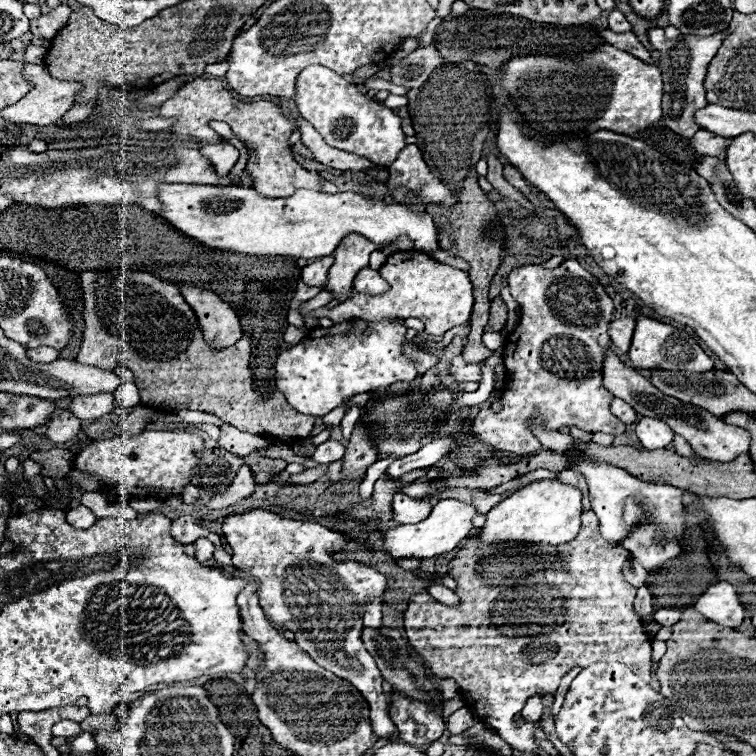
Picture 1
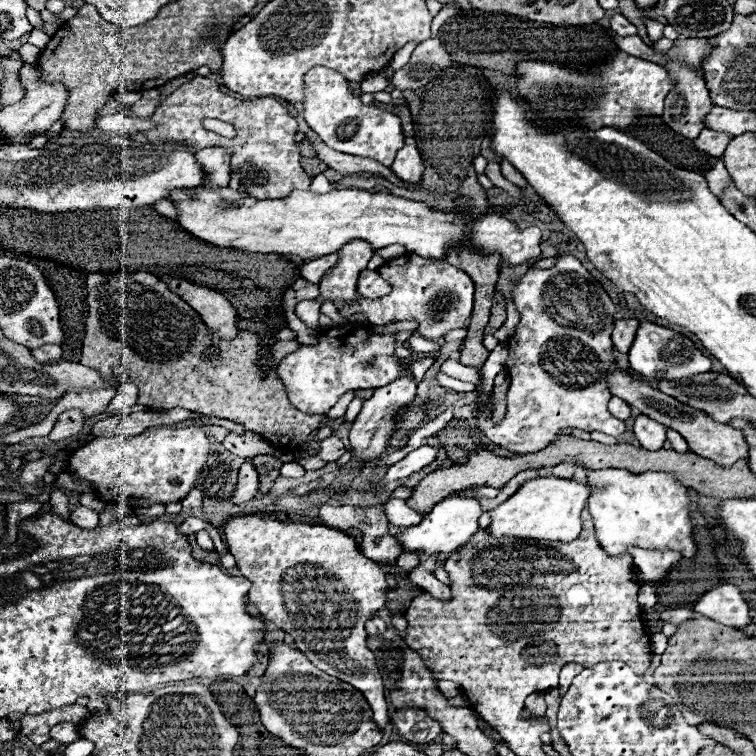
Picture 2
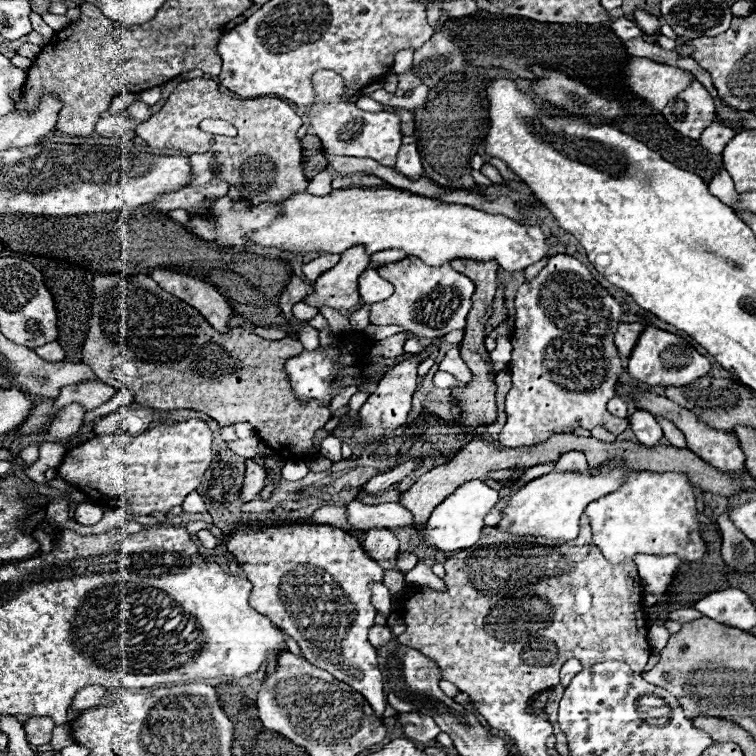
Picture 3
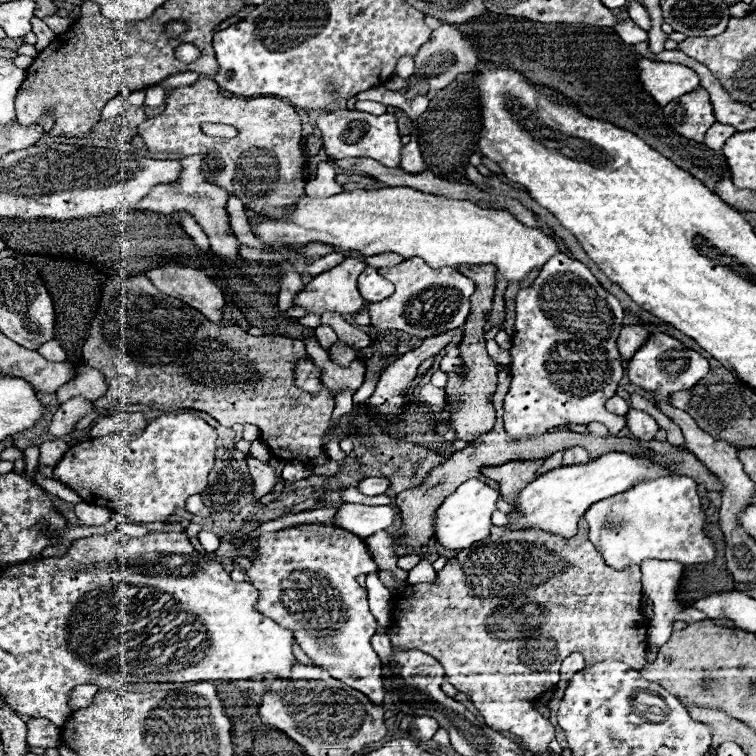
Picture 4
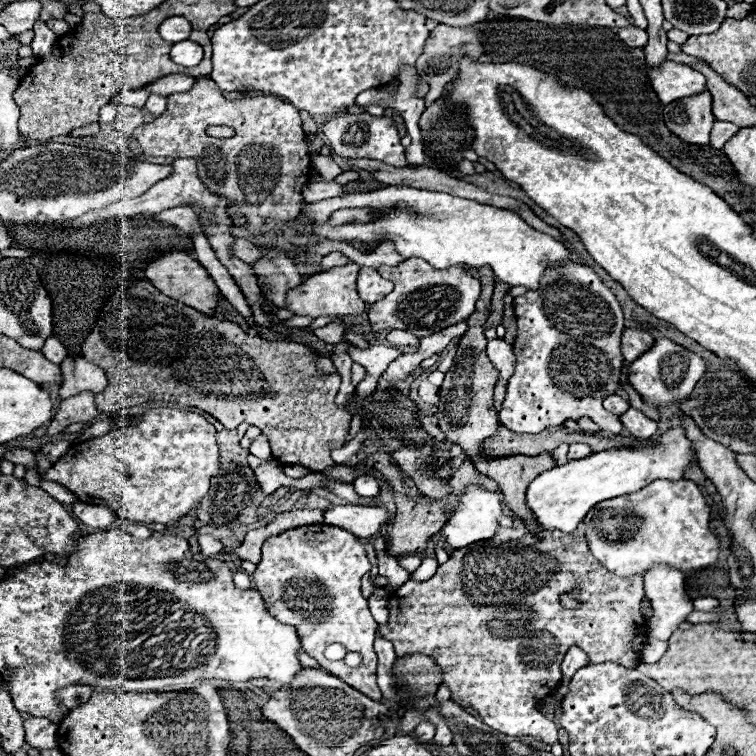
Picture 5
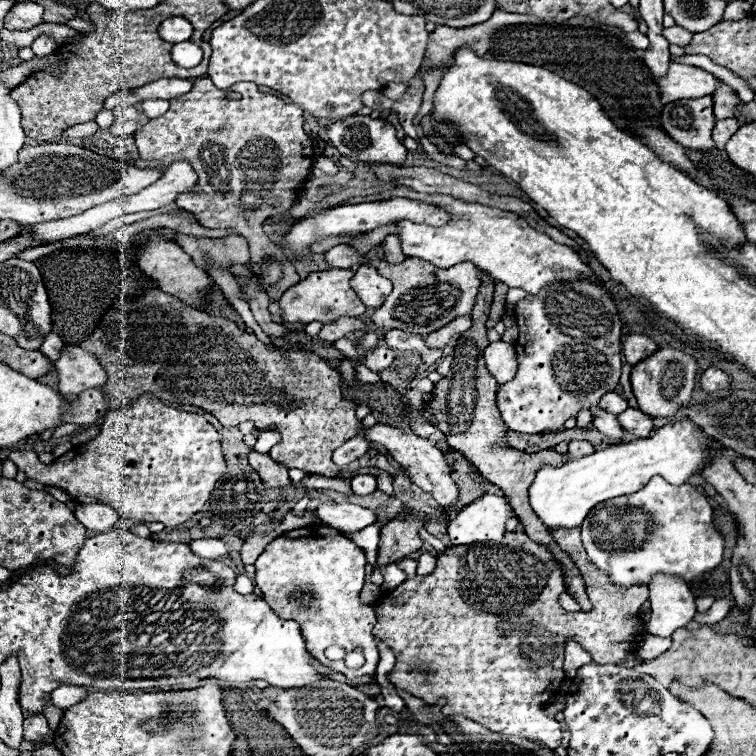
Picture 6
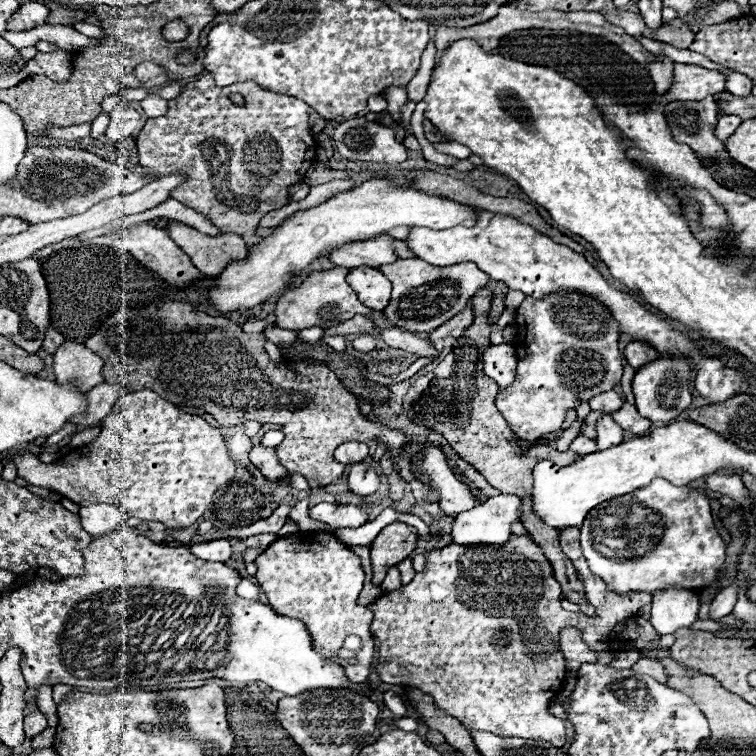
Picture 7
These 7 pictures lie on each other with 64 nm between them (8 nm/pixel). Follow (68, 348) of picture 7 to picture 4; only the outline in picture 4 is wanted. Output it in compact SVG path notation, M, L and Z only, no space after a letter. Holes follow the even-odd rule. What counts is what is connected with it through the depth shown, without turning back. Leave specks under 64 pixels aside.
M78 364L78 376L72 382L64 384L56 392L56 396L58 396L58 402L60 404L64 404L68 398L76 398L76 396L82 396L90 404L94 404L106 392L108 392L108 384L104 382L102 374L98 370L88 368L86 364Z

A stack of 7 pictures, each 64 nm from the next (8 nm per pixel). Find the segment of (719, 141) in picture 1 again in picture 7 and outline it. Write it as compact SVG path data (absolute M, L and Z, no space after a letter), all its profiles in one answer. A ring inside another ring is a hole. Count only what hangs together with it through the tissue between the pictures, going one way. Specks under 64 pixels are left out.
M734 114L720 116L720 118L718 118L718 124L716 124L716 138L718 138L720 142L726 142L740 124L742 124L742 120L736 118Z

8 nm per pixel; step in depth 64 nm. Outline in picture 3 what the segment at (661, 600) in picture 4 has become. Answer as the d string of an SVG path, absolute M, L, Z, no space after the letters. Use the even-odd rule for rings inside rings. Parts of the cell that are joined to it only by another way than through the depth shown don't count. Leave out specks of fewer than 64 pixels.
M636 554L634 558L644 590L656 594L658 606L664 606L664 594L670 586L672 574L676 572L680 560L678 556L656 556L656 554ZM654 624L650 630L648 630L648 640L650 640L650 646L652 646L652 652L660 654L668 642L670 634L666 632L666 628L662 624Z

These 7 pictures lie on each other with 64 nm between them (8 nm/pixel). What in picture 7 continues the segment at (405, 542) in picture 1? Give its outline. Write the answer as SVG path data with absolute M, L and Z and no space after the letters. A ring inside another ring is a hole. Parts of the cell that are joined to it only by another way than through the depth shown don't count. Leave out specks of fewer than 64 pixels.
M500 494L486 498L472 510L456 516L452 526L454 544L502 544L510 538L510 524L518 520L520 498Z

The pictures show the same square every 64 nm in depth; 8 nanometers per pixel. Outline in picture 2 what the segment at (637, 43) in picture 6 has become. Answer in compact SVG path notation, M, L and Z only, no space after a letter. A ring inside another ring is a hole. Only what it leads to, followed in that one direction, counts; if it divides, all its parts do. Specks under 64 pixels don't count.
M614 14L614 16L610 18L610 30L614 30L614 32L620 34L620 36L636 34L636 26L630 24L622 14Z

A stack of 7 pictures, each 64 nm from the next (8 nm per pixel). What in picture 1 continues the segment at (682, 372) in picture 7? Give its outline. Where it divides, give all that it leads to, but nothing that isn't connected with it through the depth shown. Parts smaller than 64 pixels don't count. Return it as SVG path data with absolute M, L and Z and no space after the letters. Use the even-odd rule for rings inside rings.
M648 316L636 318L634 338L630 346L630 360L636 368L666 368L666 370L690 370L690 372L708 372L714 368L714 360L700 348L700 344L684 330L678 330L670 324L658 322Z

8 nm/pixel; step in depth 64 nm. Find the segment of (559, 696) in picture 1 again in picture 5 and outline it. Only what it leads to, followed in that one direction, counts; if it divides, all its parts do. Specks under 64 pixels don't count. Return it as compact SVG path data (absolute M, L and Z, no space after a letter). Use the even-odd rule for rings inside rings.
M572 646L572 648L566 652L566 656L564 656L564 662L562 662L562 676L568 680L568 678L574 676L576 670L584 668L586 664L588 664L588 656L586 656L580 648Z

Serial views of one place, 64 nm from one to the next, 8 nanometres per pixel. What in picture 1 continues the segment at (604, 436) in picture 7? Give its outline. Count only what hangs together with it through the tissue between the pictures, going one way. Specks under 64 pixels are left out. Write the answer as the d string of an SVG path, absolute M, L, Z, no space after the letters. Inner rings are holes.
M572 258L554 270L548 270L540 264L524 264L522 268L510 272L508 284L511 295L520 304L522 318L504 342L504 366L508 370L508 382L500 398L502 410L493 412L489 408L481 409L472 422L476 436L502 452L512 452L518 456L532 454L540 450L540 442L534 438L528 426L532 414L536 414L536 418L548 428L578 426L586 432L606 432L612 436L622 434L624 424L610 412L614 394L602 386L602 358L604 350L612 344L608 336L608 324L612 322L614 312L612 298L604 292L602 284L590 272L586 272L578 260Z

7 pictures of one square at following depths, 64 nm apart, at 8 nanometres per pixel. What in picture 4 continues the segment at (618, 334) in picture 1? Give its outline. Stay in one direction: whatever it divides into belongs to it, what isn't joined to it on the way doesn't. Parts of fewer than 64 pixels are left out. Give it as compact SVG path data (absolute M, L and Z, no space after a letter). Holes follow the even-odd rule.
M622 326L616 344L620 354L626 360L630 360L634 356L634 350L638 350L646 340L648 340L648 330L644 330L642 326Z

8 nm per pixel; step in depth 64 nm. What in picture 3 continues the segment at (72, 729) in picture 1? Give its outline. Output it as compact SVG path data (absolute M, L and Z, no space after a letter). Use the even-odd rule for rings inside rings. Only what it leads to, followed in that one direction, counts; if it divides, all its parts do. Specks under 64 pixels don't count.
M68 722L54 728L54 734L52 734L52 746L54 746L54 752L62 750L64 746L68 746L68 744L72 744L72 742L74 742L74 738L72 738L72 728L70 728Z

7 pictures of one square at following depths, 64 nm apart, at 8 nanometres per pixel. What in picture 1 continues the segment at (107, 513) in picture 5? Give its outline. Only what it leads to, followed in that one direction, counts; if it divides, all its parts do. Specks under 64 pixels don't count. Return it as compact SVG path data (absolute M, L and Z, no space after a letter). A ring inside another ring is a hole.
M80 504L78 508L72 508L72 510L66 512L66 520L68 520L68 524L72 524L74 528L86 530L86 528L90 528L90 526L96 522L96 516L94 516L86 506Z

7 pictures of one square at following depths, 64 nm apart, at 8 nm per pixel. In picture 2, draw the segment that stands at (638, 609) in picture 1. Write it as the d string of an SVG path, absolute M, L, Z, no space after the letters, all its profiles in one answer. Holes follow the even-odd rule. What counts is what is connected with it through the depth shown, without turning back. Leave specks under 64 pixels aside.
M642 584L642 586L640 586L640 592L638 592L638 604L640 604L640 608L642 608L642 610L648 610L648 608L652 608L656 602L658 602L658 598L656 598L652 586Z

